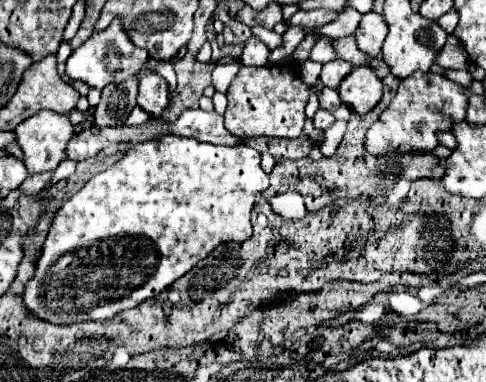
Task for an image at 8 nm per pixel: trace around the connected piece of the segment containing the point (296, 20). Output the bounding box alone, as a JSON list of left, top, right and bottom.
[286,9,338,32]

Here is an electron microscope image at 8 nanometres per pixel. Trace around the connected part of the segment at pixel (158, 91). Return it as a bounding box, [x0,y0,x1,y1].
[138,72,170,116]

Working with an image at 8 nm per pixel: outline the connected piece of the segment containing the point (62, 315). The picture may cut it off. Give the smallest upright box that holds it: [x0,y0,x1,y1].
[24,138,268,324]

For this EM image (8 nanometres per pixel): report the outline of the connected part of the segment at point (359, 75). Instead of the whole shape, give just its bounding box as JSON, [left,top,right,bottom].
[338,66,382,112]

